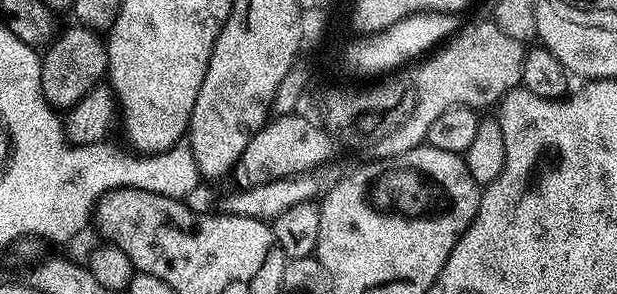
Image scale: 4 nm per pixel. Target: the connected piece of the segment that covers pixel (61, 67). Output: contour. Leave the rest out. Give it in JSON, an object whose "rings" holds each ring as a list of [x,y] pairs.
{"rings":[[[75,26],[59,33],[51,44],[43,49],[40,61],[42,94],[46,102],[57,110],[73,108],[86,93],[105,79],[108,70],[108,49],[101,33],[91,28]]]}

